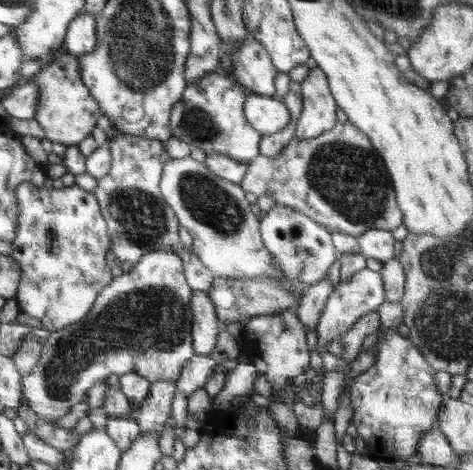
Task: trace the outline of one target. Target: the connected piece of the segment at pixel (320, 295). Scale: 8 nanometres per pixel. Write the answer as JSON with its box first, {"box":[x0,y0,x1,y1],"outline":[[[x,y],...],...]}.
{"box":[294,276,335,332],"outline":[[[328,276],[306,288],[298,306],[294,308],[297,319],[303,324],[305,332],[316,328],[330,293],[335,289]]]}

